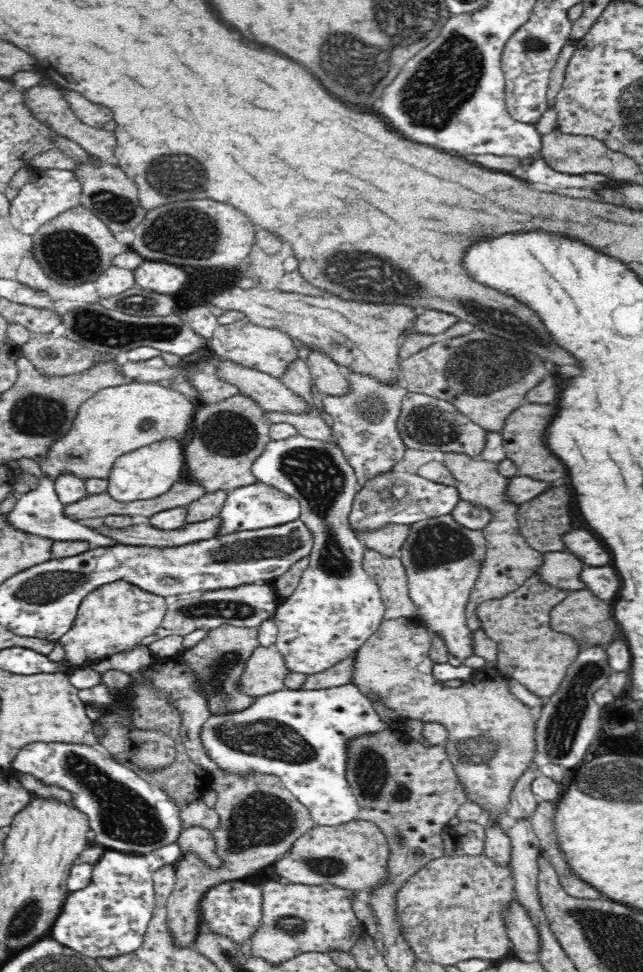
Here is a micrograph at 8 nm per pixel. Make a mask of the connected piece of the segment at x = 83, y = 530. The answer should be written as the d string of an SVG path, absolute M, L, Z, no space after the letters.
M44 473L38 477L36 489L28 491L19 496L16 506L8 513L7 519L15 528L21 528L26 532L31 532L42 538L51 538L52 540L85 540L90 543L90 549L98 546L114 546L118 541L110 539L100 533L96 533L92 527L79 524L65 515L64 504L58 499L55 489L54 479Z

